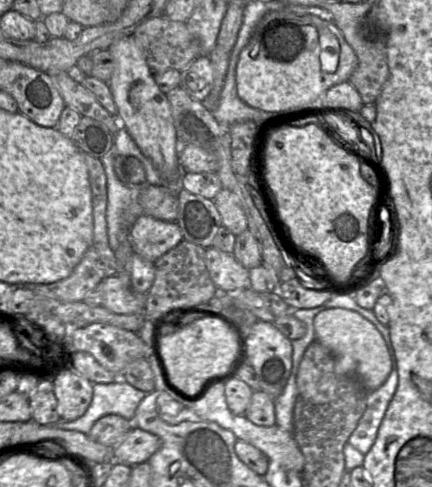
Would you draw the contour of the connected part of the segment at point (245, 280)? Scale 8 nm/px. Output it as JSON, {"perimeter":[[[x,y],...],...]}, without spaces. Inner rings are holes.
{"perimeter":[[[214,246],[206,248],[206,266],[219,291],[251,288],[249,269],[233,253],[226,253]]]}

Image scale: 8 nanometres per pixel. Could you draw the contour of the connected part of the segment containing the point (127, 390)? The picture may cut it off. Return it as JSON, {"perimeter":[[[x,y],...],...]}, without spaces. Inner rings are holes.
{"perimeter":[[[122,379],[107,384],[93,383],[92,401],[84,415],[73,421],[60,419],[53,425],[45,426],[88,434],[94,423],[108,414],[120,415],[134,425],[136,410],[146,395]]]}

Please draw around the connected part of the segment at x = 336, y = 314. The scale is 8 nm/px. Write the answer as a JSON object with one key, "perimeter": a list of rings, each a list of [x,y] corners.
{"perimeter":[[[341,307],[325,309],[315,316],[314,329],[315,340],[332,352],[337,374],[355,376],[368,392],[388,379],[391,359],[386,343],[376,327],[359,313]]]}

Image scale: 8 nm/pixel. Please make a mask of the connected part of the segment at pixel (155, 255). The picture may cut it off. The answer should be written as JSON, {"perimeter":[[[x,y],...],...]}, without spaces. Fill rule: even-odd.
{"perimeter":[[[142,213],[130,228],[130,239],[135,253],[155,262],[184,237],[176,221],[164,221]]]}

